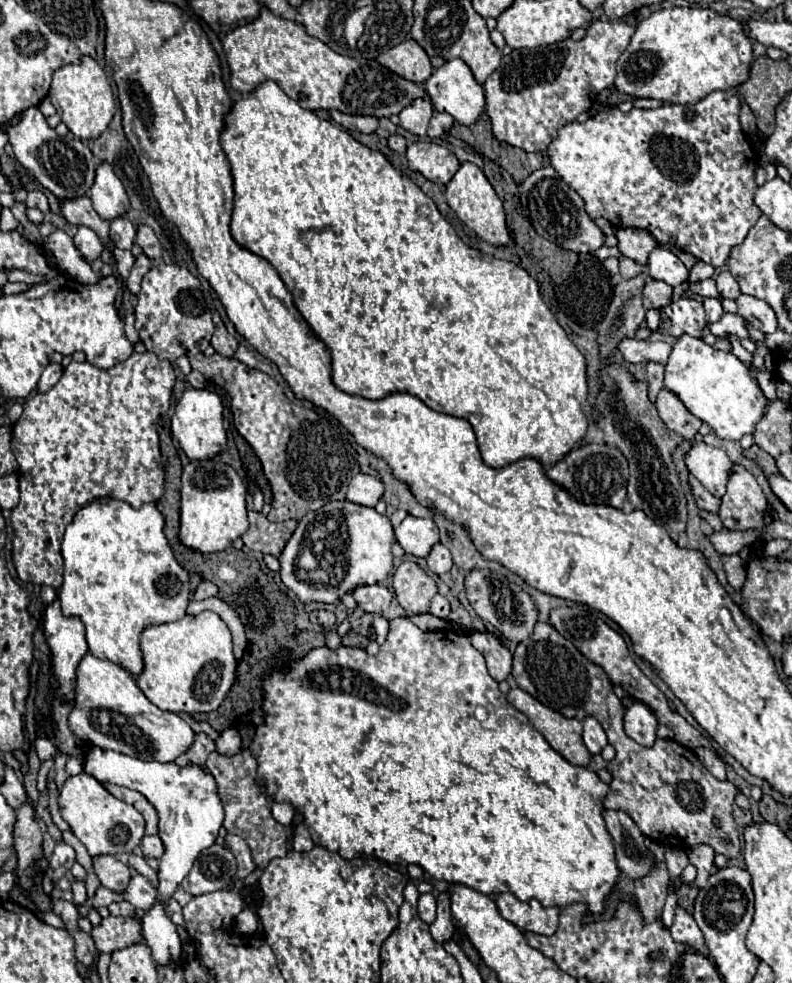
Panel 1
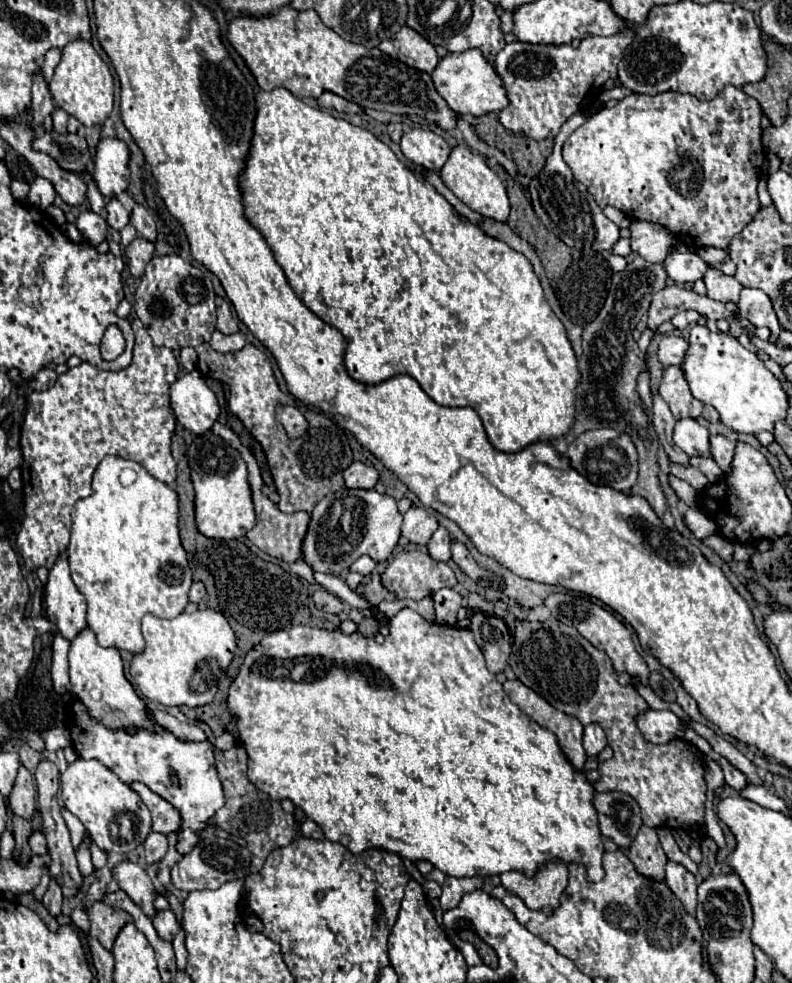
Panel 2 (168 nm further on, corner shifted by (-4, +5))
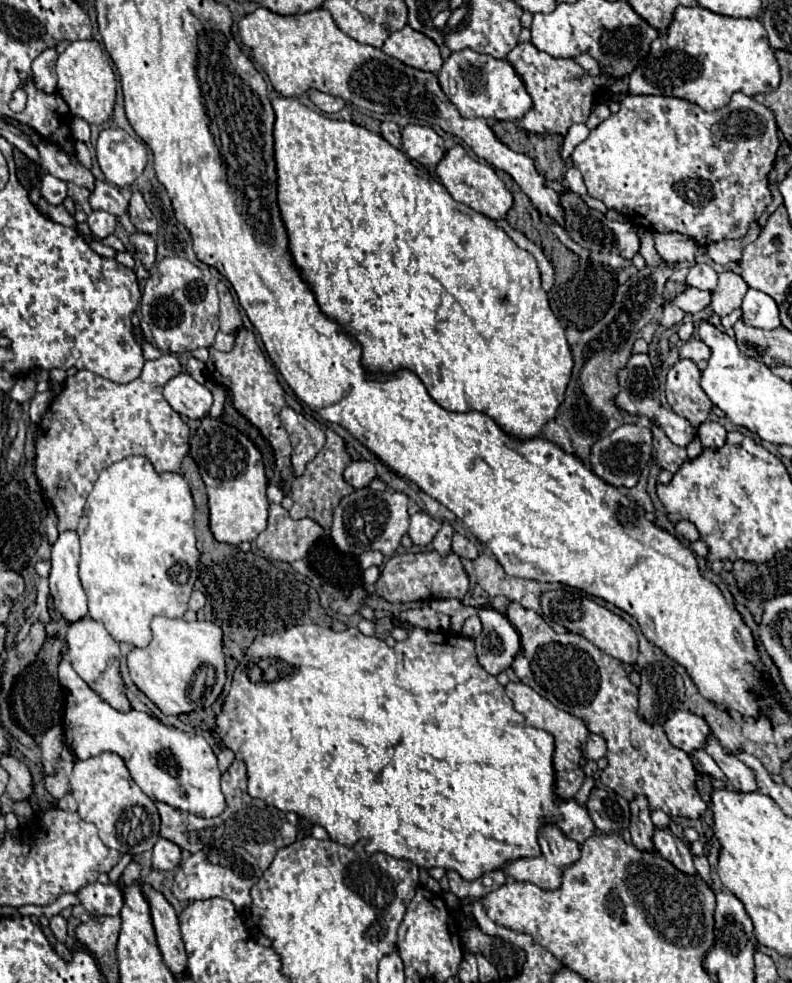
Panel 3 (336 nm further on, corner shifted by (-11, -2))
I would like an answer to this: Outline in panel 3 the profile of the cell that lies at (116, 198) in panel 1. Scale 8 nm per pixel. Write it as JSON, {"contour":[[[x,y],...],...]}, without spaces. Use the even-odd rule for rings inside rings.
{"contour":[[[106,128],[96,144],[96,158],[106,180],[118,188],[132,186],[146,166],[146,148],[124,130]]]}

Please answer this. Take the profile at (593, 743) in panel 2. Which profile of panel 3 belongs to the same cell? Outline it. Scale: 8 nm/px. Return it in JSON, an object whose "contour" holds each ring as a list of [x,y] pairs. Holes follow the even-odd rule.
{"contour":[[[590,734],[586,742],[586,756],[588,760],[600,760],[606,756],[606,742],[598,734]]]}

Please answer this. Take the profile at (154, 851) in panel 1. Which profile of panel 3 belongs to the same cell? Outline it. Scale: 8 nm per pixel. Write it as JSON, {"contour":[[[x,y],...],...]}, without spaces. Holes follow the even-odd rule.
{"contour":[[[160,838],[152,850],[152,866],[156,870],[174,870],[180,864],[180,848],[166,840]]]}

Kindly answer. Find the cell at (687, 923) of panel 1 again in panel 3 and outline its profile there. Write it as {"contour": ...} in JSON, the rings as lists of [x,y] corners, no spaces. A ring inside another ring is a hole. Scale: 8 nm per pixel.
{"contour":[[[656,830],[654,846],[656,846],[658,854],[664,860],[670,860],[670,864],[674,864],[680,872],[686,872],[688,876],[696,876],[696,868],[694,868],[688,846],[680,838],[676,838],[670,830]]]}

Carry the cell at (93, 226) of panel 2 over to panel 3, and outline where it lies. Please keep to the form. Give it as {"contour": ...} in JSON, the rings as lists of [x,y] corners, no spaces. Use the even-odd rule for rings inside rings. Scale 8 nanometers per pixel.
{"contour":[[[94,210],[90,216],[88,216],[88,226],[94,234],[96,240],[104,240],[106,236],[110,236],[118,224],[118,220],[112,216],[112,214],[106,214],[102,210]]]}

